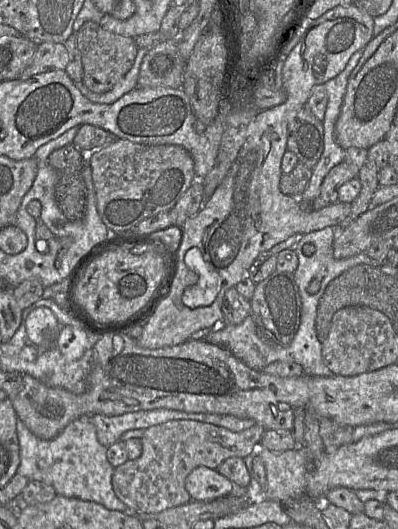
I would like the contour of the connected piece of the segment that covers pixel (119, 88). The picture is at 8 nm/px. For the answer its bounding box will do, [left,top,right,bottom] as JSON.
[74,49,148,104]

